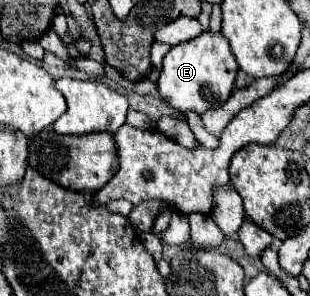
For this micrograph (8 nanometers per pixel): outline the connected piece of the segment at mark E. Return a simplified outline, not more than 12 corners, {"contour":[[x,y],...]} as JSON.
{"contour":[[220,34],[170,48],[156,88],[176,112],[218,108],[238,64]]}

